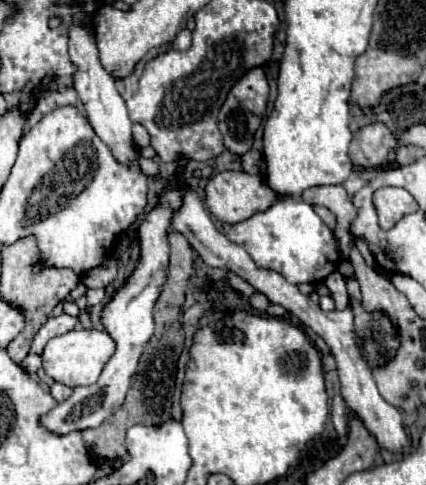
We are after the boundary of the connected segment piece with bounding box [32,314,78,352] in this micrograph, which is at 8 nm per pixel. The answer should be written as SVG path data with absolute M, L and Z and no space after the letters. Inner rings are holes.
M62 314L58 318L48 318L46 324L38 330L38 334L34 336L34 342L32 342L32 352L42 352L44 346L48 344L48 340L60 336L60 334L66 334L70 332L74 326L76 326L78 318L72 318L68 314Z

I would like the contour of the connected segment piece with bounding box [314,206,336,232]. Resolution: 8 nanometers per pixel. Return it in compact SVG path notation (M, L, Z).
M314 206L314 212L322 218L322 222L334 232L334 228L336 228L336 218L334 218L334 214L328 210L328 208L324 208L324 206Z

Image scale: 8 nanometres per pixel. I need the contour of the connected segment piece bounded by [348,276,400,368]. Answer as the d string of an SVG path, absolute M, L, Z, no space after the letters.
M356 276L348 278L348 296L350 308L354 312L354 332L358 336L358 348L370 368L388 364L396 350L400 348L398 326L390 320L388 314L376 310L366 312L362 306L362 294Z

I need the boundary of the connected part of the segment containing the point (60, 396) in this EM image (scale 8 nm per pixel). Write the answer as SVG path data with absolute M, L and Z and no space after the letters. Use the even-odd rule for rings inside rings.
M54 382L54 384L50 386L50 394L52 394L52 398L54 398L56 402L64 402L64 400L72 394L72 388L68 388L68 386L60 384L60 382Z

